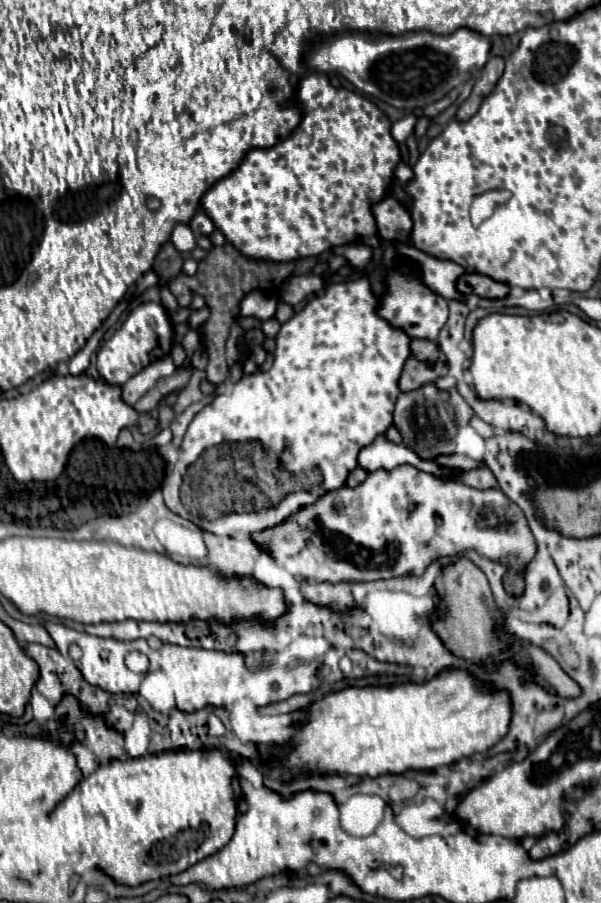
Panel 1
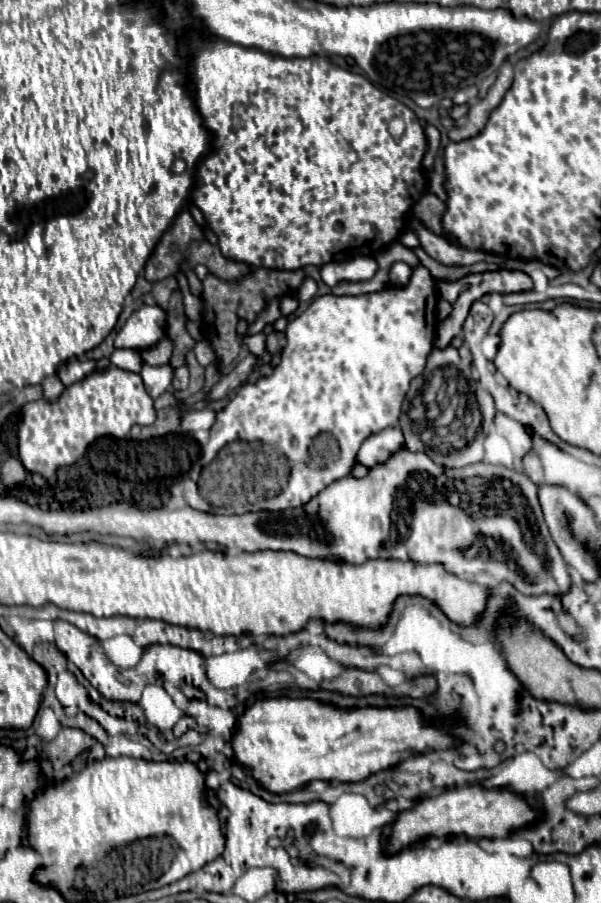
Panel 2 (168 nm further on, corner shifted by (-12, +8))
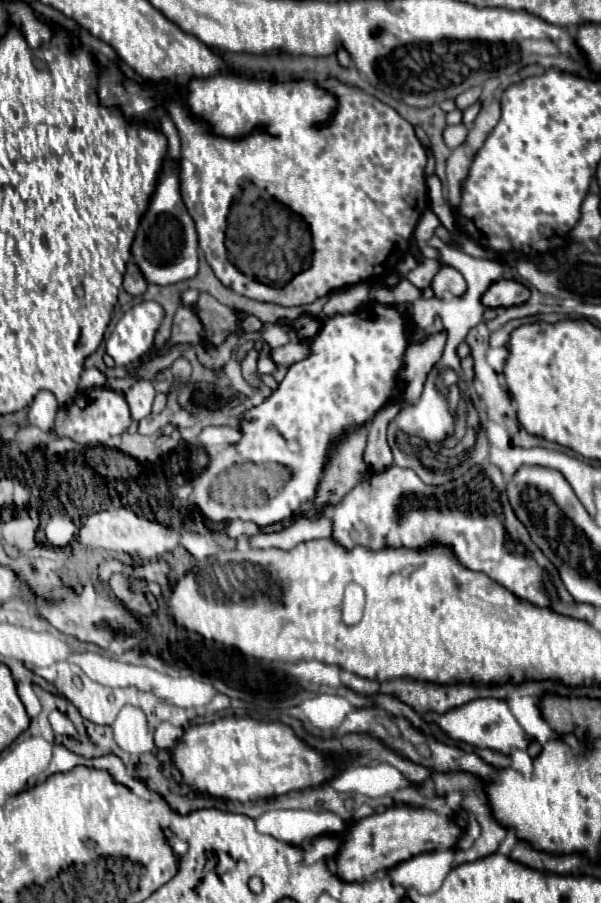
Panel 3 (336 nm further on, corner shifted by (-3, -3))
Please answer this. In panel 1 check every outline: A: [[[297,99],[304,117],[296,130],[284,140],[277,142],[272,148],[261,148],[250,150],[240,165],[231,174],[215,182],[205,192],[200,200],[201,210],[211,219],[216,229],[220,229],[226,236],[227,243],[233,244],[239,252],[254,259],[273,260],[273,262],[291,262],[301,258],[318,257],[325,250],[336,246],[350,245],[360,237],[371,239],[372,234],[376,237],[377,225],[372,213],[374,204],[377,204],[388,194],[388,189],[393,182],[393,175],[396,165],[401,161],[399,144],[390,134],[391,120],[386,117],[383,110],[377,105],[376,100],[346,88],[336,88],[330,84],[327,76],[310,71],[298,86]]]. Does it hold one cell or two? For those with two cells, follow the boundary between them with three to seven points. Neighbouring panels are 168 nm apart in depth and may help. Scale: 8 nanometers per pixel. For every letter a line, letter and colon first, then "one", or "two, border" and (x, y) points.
A: one

